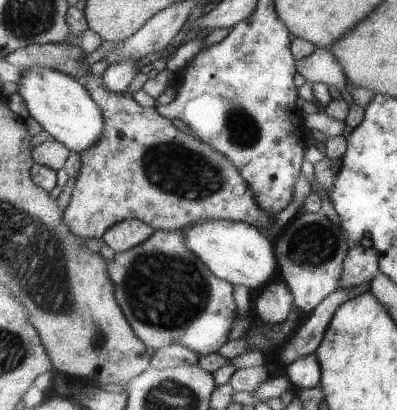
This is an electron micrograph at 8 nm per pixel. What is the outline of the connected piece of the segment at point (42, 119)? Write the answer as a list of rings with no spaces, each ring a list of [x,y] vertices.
[[[32,67],[22,70],[17,85],[33,118],[49,132],[50,137],[63,142],[72,152],[87,152],[105,135],[104,112],[89,90],[73,76],[56,67]]]

